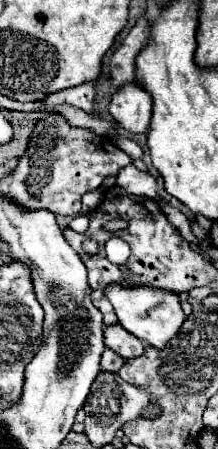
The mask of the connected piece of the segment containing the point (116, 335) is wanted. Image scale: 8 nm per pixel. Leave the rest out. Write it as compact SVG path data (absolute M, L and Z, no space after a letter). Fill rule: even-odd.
M119 323L105 327L103 335L105 335L105 345L109 349L113 349L115 353L119 353L123 359L139 357L145 351L145 345L135 335L131 335L129 331L125 331Z

